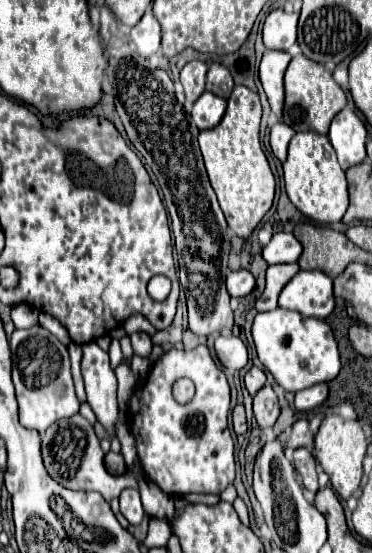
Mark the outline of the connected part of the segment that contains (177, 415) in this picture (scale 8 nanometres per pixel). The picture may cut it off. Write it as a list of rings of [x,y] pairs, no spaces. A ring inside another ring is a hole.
[[[202,344],[194,350],[166,352],[148,376],[148,382],[138,388],[132,396],[126,412],[128,426],[136,438],[136,450],[144,474],[154,480],[166,494],[188,494],[188,492],[214,492],[220,494],[234,480],[234,440],[228,430],[230,412],[230,388],[224,372],[216,366],[208,348]],[[178,378],[190,378],[196,386],[196,396],[190,404],[178,404],[172,398],[172,384]]]

